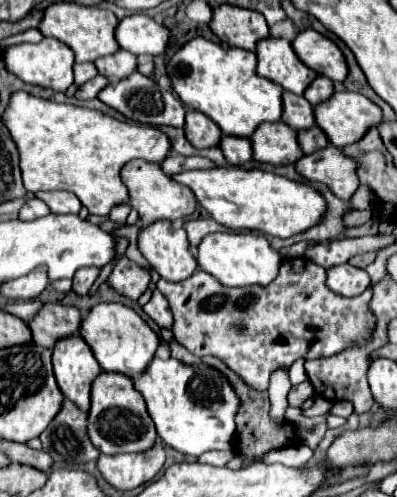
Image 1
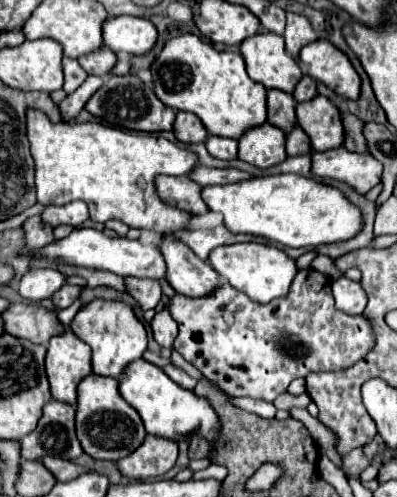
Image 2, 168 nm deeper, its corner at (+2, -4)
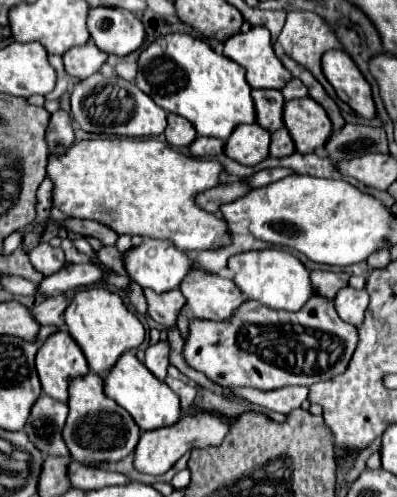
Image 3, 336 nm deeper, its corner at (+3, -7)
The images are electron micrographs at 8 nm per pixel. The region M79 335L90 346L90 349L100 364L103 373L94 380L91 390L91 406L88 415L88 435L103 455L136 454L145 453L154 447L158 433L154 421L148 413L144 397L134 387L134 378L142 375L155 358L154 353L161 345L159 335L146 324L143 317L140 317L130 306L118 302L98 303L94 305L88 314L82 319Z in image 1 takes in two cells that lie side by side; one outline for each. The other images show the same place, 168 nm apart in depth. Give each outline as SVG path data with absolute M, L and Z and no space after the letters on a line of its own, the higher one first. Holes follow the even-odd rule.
M118 302L98 303L82 319L79 335L90 346L103 372L122 373L130 379L142 375L161 345L159 335L130 306Z
M103 372L94 380L87 420L88 435L103 455L145 453L158 439L144 397L135 389L133 379L122 373Z

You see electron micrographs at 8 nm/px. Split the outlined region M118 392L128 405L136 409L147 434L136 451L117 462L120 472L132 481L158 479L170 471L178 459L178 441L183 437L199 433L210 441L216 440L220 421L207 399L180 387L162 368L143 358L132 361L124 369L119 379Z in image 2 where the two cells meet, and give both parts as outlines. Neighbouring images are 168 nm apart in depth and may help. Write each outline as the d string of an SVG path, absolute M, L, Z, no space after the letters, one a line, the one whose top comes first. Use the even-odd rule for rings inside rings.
M143 358L132 361L132 364L124 369L119 379L118 392L142 418L146 434L178 442L183 437L199 433L210 441L216 440L220 421L207 399L180 387L164 373L162 368Z
M147 434L136 451L120 459L120 472L131 480L149 480L162 477L178 459L178 442Z

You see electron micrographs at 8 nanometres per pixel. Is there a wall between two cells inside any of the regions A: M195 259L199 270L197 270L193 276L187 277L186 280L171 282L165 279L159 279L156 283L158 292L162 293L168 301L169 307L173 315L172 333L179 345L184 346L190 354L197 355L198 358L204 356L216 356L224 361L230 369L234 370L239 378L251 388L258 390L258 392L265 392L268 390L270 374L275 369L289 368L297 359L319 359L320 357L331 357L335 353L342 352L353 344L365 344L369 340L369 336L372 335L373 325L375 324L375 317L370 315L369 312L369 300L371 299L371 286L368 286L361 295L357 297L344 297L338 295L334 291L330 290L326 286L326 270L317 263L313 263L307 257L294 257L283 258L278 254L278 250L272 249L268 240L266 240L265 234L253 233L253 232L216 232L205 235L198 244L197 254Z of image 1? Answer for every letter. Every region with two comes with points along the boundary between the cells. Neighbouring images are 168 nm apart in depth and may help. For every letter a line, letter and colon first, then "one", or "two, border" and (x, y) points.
A: two, border (283, 258), (277, 274), (264, 285), (254, 283), (226, 286), (207, 272), (199, 270)

